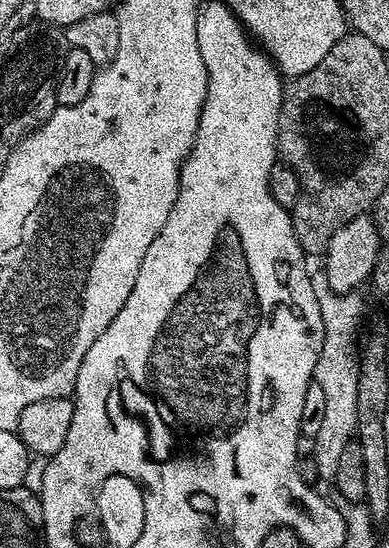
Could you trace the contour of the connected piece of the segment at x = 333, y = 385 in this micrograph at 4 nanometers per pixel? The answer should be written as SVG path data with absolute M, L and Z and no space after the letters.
M316 272L312 278L314 295L321 309L322 345L317 364L314 367L312 382L320 387L325 396L325 420L314 438L314 465L322 480L332 480L338 468L338 461L349 441L354 436L357 415L357 371L358 358L356 353L357 329L363 313L360 294L340 294L329 287L324 272Z

